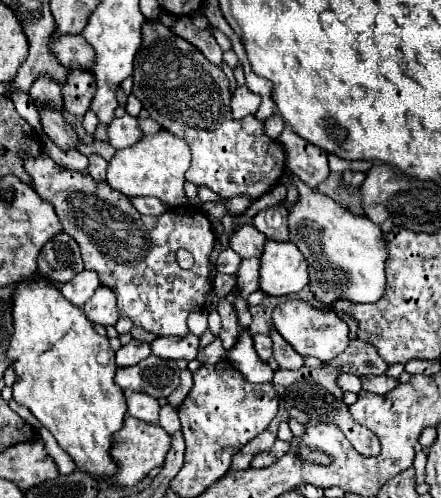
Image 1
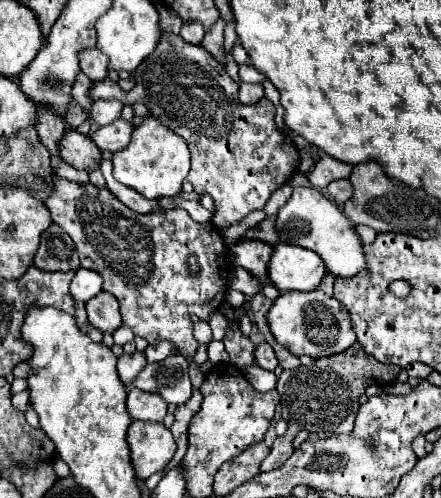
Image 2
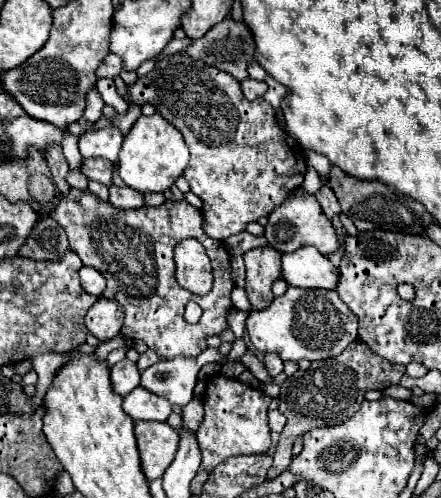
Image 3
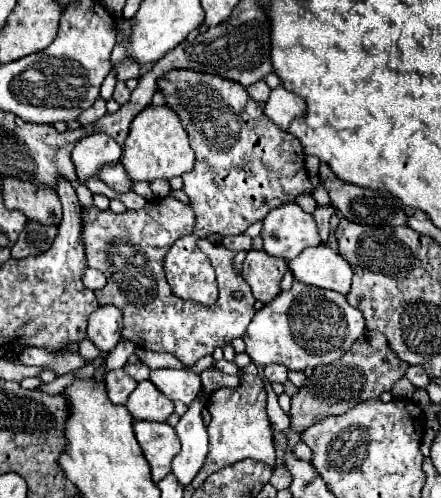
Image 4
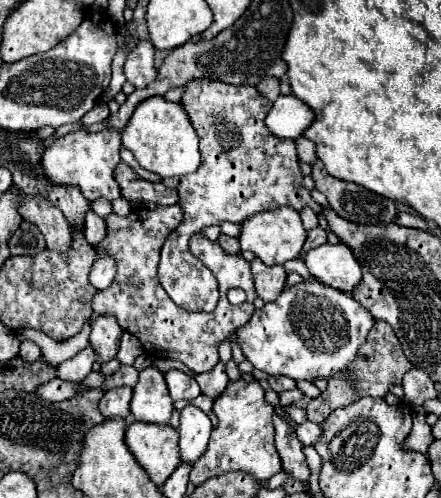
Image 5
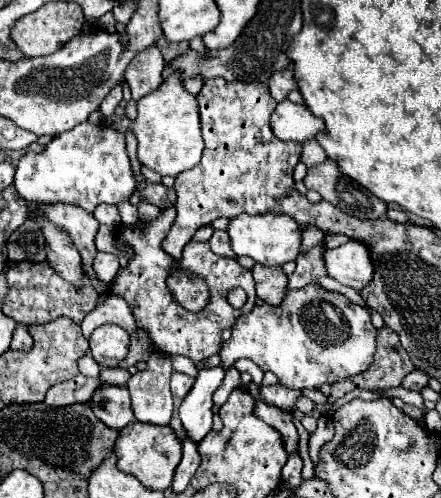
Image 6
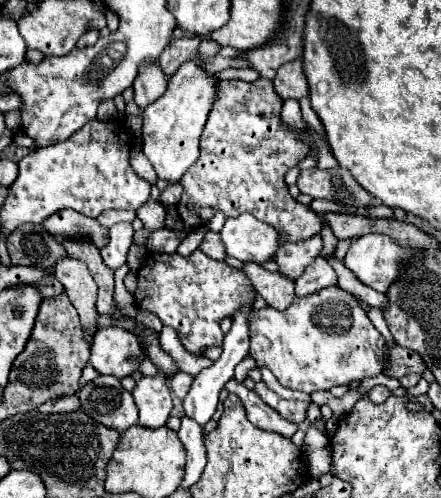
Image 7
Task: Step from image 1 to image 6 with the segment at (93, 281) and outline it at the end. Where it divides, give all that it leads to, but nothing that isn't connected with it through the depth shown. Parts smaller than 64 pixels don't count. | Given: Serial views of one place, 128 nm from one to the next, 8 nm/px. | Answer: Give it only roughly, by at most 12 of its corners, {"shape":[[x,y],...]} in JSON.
{"shape":[[98,252],[92,262],[100,282],[110,284],[120,264],[118,256]]}

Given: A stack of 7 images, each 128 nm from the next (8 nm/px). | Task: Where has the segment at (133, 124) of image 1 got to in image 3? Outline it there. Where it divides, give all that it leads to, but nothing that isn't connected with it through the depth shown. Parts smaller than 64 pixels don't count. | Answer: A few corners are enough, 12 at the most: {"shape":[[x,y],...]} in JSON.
{"shape":[[116,126],[80,136],[84,158],[116,160],[124,134]]}

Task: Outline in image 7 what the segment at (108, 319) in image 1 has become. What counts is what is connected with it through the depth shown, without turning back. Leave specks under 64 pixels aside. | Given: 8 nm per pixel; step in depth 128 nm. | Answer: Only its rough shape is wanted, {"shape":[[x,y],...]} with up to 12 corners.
{"shape":[[120,326],[98,328],[90,364],[118,380],[146,358],[138,336]]}

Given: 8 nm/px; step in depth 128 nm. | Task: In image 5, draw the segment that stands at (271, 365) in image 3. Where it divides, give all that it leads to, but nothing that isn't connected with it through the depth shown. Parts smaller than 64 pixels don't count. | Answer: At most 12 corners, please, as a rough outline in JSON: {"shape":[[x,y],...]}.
{"shape":[[268,376],[276,392],[296,388],[296,382],[288,376]]}

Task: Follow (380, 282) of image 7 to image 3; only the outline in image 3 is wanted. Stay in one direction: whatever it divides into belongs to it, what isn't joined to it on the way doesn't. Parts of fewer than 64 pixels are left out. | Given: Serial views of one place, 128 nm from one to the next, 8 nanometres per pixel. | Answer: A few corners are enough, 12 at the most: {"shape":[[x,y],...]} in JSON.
{"shape":[[316,248],[282,254],[282,280],[336,288],[338,270]]}

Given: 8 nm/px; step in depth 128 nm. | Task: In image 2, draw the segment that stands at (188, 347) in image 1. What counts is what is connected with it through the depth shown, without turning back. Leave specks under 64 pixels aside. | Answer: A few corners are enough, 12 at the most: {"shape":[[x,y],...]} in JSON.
{"shape":[[172,342],[150,344],[146,352],[148,362],[176,354]]}

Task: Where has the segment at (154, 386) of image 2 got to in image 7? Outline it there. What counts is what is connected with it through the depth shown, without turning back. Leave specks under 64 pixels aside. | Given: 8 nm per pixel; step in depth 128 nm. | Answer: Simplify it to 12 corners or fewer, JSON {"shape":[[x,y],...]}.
{"shape":[[176,372],[170,378],[170,388],[178,398],[188,394],[192,376]]}

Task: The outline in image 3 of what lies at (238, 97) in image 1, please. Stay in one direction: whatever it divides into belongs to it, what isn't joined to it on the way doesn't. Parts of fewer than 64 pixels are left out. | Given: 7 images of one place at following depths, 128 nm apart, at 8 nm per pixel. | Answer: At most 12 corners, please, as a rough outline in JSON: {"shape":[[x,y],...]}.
{"shape":[[246,78],[240,82],[246,100],[264,96],[266,82]]}

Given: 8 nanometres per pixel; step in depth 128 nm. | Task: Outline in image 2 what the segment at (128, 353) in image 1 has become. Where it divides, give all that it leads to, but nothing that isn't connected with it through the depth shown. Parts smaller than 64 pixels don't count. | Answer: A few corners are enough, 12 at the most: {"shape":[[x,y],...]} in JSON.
{"shape":[[144,352],[118,358],[120,380],[130,386],[146,366]]}

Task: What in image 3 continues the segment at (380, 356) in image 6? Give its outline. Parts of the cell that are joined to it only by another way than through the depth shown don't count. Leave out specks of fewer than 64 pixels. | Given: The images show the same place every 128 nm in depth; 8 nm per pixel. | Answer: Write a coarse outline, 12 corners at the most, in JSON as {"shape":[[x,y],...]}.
{"shape":[[362,340],[312,362],[280,386],[288,420],[268,480],[298,436],[344,424],[366,390],[398,384],[402,368]]}

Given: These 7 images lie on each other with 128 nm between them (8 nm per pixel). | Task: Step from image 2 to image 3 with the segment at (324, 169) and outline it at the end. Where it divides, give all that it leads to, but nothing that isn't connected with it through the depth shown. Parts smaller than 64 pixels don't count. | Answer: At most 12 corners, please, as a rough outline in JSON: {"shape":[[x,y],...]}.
{"shape":[[308,168],[302,190],[316,194],[328,176],[320,176],[314,168]]}

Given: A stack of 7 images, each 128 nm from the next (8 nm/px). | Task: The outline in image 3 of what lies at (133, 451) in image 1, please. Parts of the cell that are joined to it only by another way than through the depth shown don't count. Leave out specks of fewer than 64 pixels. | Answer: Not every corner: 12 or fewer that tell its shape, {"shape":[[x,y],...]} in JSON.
{"shape":[[136,422],[146,480],[160,478],[178,450],[166,422]]}

